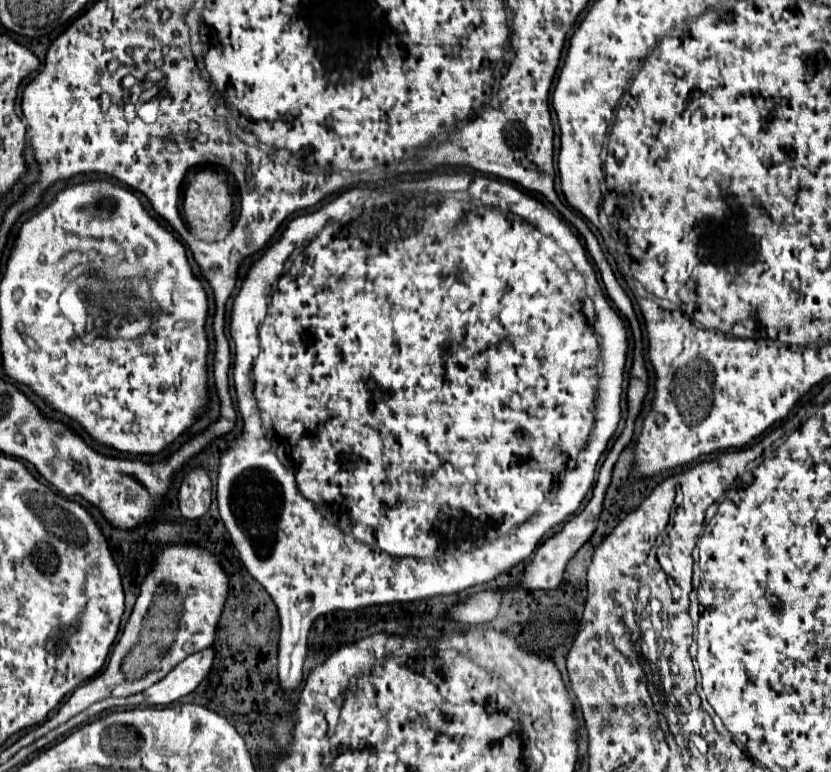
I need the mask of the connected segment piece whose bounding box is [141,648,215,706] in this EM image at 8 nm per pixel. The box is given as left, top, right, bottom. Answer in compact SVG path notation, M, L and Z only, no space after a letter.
M205 648L197 654L187 656L163 680L141 692L145 702L149 706L167 706L193 692L209 674L213 664L213 654L215 654L213 648Z

